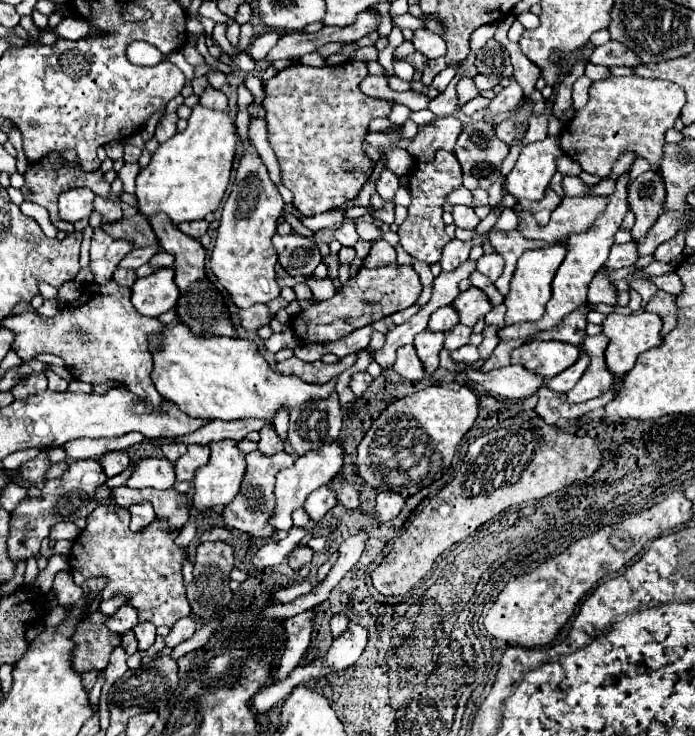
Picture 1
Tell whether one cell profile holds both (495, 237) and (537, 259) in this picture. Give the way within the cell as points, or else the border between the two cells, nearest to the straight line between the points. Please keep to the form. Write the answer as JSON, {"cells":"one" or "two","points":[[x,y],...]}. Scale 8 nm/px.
{"cells":"two","points":[[505,295],[509,291],[509,283],[514,277],[520,256],[528,250],[545,248],[550,244]]}

